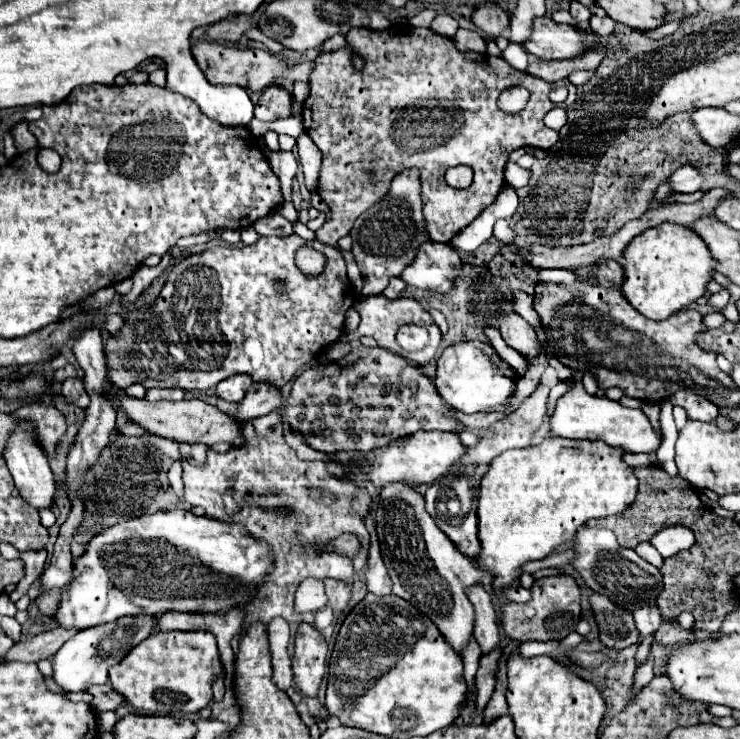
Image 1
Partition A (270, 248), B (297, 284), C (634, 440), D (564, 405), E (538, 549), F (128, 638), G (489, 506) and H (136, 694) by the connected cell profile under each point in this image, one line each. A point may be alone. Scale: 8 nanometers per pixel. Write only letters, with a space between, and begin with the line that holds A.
A B
C D
E G
F
H

